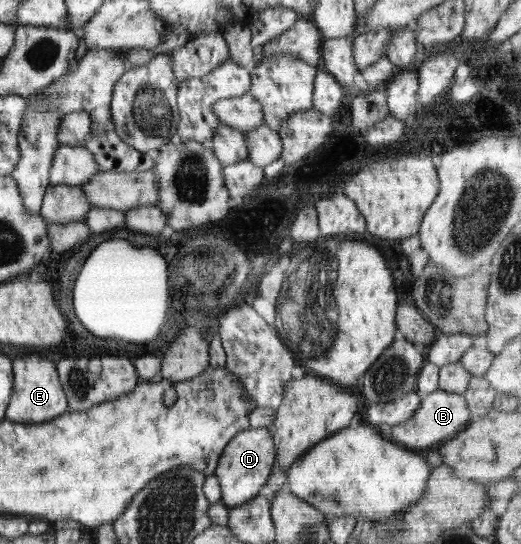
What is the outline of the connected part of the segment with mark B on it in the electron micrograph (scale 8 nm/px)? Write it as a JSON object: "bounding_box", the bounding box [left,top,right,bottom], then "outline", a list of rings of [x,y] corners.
{"bounding_box":[391,389,470,453],"outline":[[[438,389],[433,393],[421,393],[421,397],[422,403],[416,409],[416,413],[412,415],[412,419],[393,427],[391,435],[391,441],[394,443],[406,449],[416,449],[419,453],[432,447],[434,443],[442,443],[442,441],[456,437],[470,423],[470,413],[464,395],[447,393]]]}

